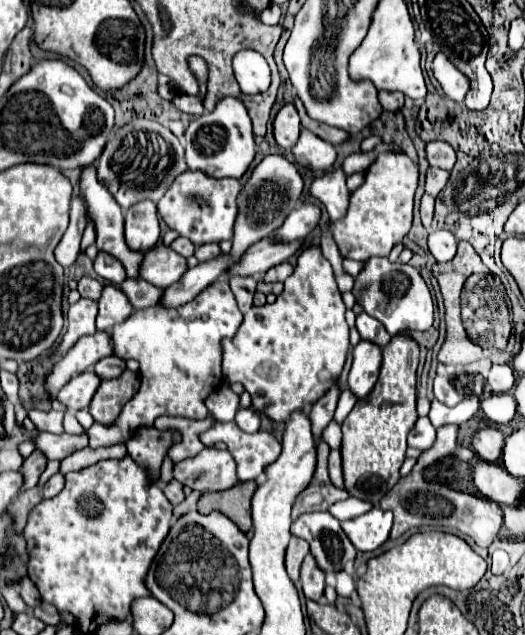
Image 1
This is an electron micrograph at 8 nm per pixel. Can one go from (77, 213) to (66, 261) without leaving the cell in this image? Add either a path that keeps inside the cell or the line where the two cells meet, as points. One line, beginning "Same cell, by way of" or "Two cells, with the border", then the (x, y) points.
Same cell, by way of (70, 239)

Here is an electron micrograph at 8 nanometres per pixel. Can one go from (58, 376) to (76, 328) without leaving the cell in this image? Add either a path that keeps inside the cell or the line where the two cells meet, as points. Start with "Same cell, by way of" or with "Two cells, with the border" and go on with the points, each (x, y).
Two cells, with the border (55, 361), (63, 357), (81, 337), (96, 333), (96, 331)

